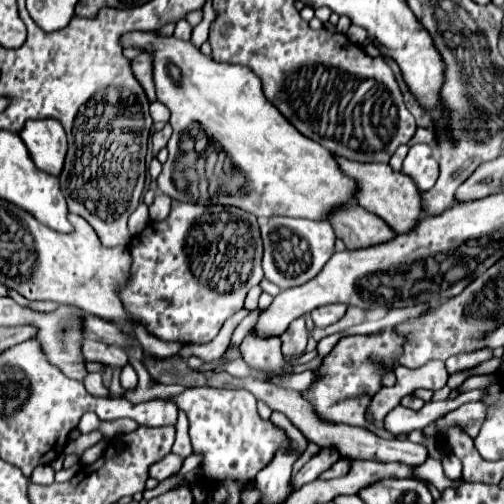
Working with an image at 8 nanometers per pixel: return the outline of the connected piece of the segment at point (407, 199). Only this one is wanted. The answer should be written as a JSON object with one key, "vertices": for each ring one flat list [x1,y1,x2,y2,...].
{"vertices":[[334,157,334,159,338,163,338,167,342,169,342,173,348,175,350,179,354,179,354,183,356,183,354,201,360,207,368,209,370,213,384,219,394,229,394,233,410,231,416,225,416,221,422,217,420,193,418,193,416,185,412,185,412,179,406,177,404,173,392,171,392,167,386,163,356,163,356,161,348,161,344,157]]}

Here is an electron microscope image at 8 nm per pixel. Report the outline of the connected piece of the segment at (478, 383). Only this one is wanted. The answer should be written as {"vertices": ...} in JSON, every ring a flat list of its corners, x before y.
{"vertices":[[472,375,468,377,464,383,458,387,458,390,463,393,474,389,484,388,492,383,499,383,500,377,493,375]]}

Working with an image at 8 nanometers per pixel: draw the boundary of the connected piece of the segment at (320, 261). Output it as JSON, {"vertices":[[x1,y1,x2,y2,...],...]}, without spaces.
{"vertices":[[270,217,260,229,262,229,262,241,264,241,264,259,262,259,264,275,280,289,298,287,310,281,320,273,320,269,334,253,336,233,328,221]]}

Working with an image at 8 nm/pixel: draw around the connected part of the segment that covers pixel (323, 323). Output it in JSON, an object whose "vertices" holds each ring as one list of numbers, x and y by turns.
{"vertices":[[334,303,334,305,324,305,324,307,316,307,310,315,314,319,316,327,328,327,332,323,336,323,338,319,344,317,348,305,344,303]]}

